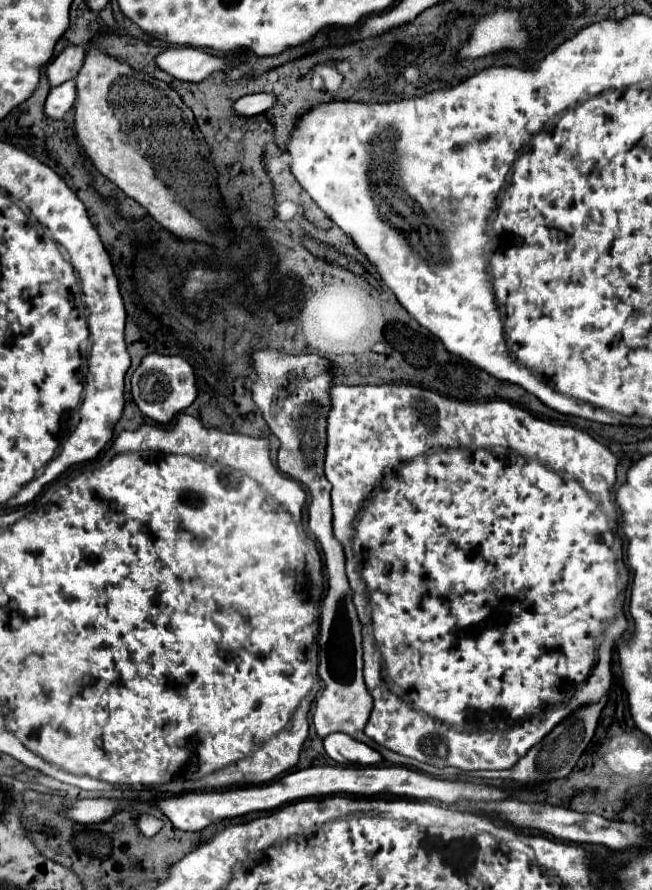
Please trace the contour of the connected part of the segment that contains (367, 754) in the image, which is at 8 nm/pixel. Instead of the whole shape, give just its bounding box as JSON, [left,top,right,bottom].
[323,733,383,765]

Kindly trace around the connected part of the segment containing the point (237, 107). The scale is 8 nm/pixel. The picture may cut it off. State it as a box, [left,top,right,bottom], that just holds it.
[233,93,275,117]

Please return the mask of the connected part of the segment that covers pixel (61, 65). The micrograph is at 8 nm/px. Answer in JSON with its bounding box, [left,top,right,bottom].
[45,47,85,87]

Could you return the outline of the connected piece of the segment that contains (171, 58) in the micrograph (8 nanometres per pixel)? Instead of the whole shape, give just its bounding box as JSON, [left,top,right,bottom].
[155,47,227,81]

